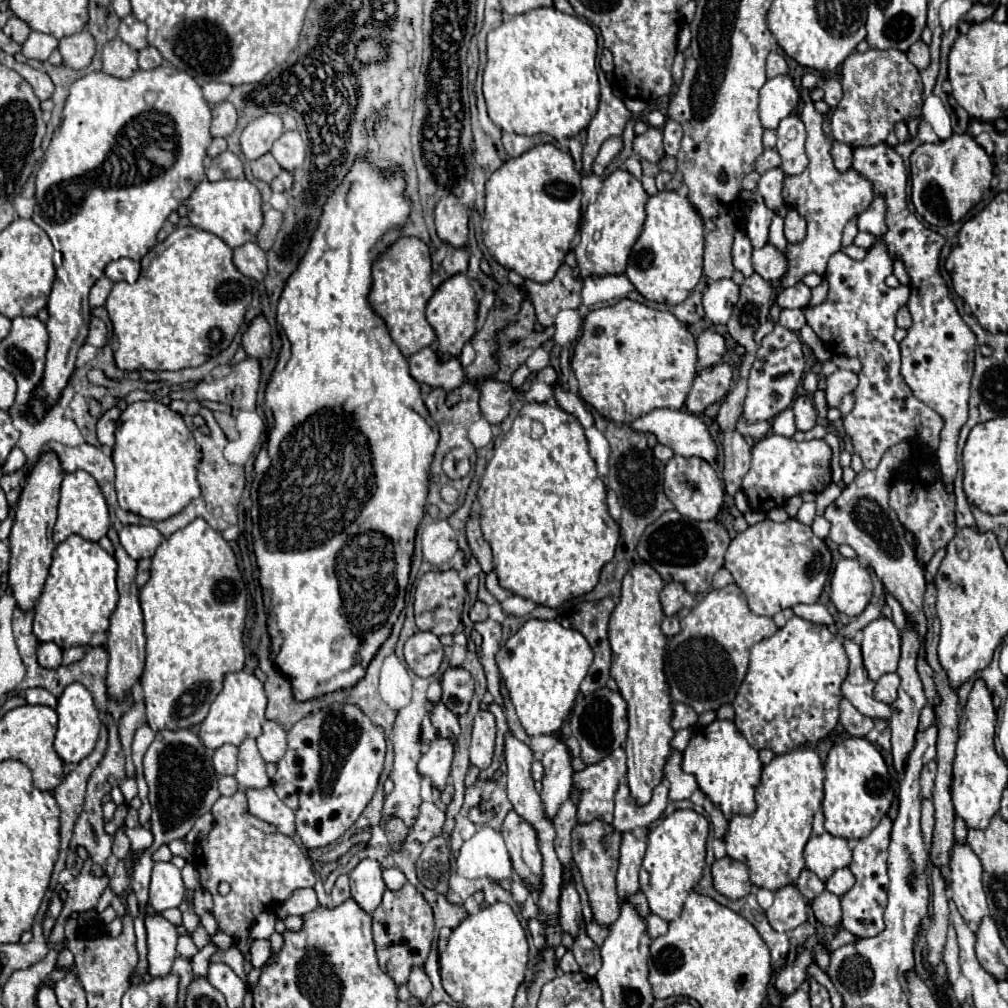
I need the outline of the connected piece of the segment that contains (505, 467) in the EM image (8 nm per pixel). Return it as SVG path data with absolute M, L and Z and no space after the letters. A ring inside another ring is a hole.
M524 402L510 432L496 444L488 458L478 498L482 504L482 534L492 546L500 586L526 600L558 608L570 598L584 596L598 584L604 564L614 558L620 524L608 512L604 478L598 474L596 462L588 454L584 428L560 406ZM534 430L544 432L544 436L534 440L530 436Z

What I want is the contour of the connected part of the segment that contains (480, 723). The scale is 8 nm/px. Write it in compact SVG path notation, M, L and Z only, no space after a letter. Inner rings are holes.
M480 710L474 718L472 740L470 740L470 764L484 770L492 762L494 754L494 736L496 736L496 722L494 714L488 710Z

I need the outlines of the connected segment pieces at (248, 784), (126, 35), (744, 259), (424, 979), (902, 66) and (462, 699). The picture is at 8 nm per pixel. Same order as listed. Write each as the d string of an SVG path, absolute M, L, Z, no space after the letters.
M246 738L238 746L238 772L234 774L234 778L238 780L238 788L246 790L246 788L270 786L270 778L266 776L264 766L266 764L256 748L256 740Z
M132 14L120 20L118 36L120 36L130 48L134 48L134 50L142 50L142 48L148 46L148 42L146 42L146 32L148 32L146 24L142 24L140 20L136 20Z
M738 230L734 234L734 246L732 246L732 264L736 270L740 270L746 278L754 274L752 268L752 244L748 240L748 236Z
M414 968L412 974L410 974L410 980L408 980L408 990L414 998L418 1000L426 1000L426 996L430 994L432 990L432 984L430 984L430 978L426 976L426 972L422 968Z
M922 40L912 44L906 54L900 50L868 50L864 54L850 54L842 66L844 98L834 108L830 120L832 138L846 142L852 148L884 142L898 122L914 116L914 112L920 110L922 80L918 76L918 70L924 70L928 64L930 54L928 46Z
M450 666L442 676L442 702L454 712L464 714L474 694L474 680L468 670Z

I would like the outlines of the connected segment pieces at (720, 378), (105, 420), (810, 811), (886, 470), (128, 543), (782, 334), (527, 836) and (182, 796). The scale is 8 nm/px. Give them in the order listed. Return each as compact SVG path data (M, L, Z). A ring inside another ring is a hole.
M716 364L704 368L692 384L692 390L686 398L686 408L694 414L702 414L710 404L718 402L732 384L732 370L728 364Z
M114 406L108 412L104 412L102 418L98 420L98 424L96 424L96 436L98 436L100 444L114 446L114 432L116 432L118 416L120 416L120 408Z
M812 748L792 750L790 754L776 756L768 766L764 766L762 780L756 788L756 804L758 804L756 812L752 816L740 816L740 814L732 816L730 838L728 838L728 832L724 836L728 856L748 866L752 884L756 884L758 888L772 890L772 892L780 890L782 886L796 884L802 868L806 866L802 852L812 834L812 818L814 818L814 812L822 804L822 796L824 796L824 766Z
M906 442L892 446L878 468L874 470L862 470L858 472L856 480L844 488L838 500L834 500L826 510L824 518L830 522L830 534L828 538L836 544L848 544L856 550L858 558L864 558L868 566L876 572L876 576L882 580L884 590L892 594L904 608L906 620L918 628L918 636L922 636L922 652L918 652L918 674L926 690L926 698L932 706L938 706L942 700L936 692L934 684L934 670L930 664L926 664L924 656L924 638L926 638L926 616L922 610L924 604L924 590L926 590L926 580L924 580L924 568L918 564L914 556L914 546L906 540L906 528L898 520L896 512L888 506L888 490L892 482L892 474L898 466L904 466L910 458L910 446Z
M122 526L118 538L122 548L134 560L152 558L158 544L162 542L162 536L154 526Z
M776 324L774 330L762 340L756 360L752 364L748 378L748 394L744 402L744 416L750 422L758 422L758 420L772 420L776 414L786 410L794 400L794 392L804 374L804 366L806 364L802 354L802 342L798 334Z
M510 810L504 818L502 836L506 840L506 848L510 852L514 870L528 886L540 888L542 856L538 850L534 828L526 820L522 820L514 810Z
M192 730L158 732L144 756L144 778L150 788L150 792L148 792L148 800L152 806L150 832L154 836L154 842L152 842L152 846L148 846L136 854L136 862L134 862L134 870L132 870L134 882L140 884L140 890L136 892L140 918L146 916L146 906L150 906L148 886L150 886L150 872L152 872L152 854L162 844L184 838L190 832L190 828L194 826L196 818L210 812L212 804L220 798L218 776L212 766L212 756L210 756L208 748L200 742L196 732L192 732Z

